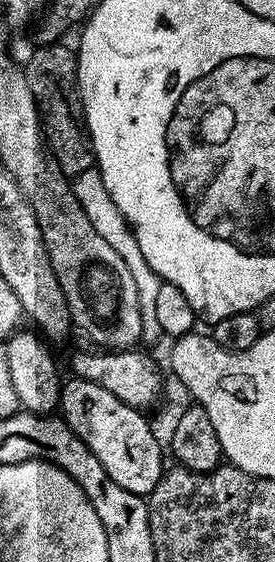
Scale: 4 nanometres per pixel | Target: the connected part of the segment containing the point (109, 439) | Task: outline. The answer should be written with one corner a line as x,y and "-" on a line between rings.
70,378
70,381
67,384
65,381
60,388
60,416
81,438
84,446
88,446
88,450
92,450
92,454
96,454
96,458
100,458
100,466
104,466
104,470
108,470
108,478
112,478
112,482
116,482
116,486
124,486
124,490
137,496
149,497
156,482
160,482
164,471
164,465
162,465
164,448
163,445
162,448
158,445
157,434
150,429
149,422
142,417
145,415
139,409
120,402
120,398
116,398
116,394
108,394
108,390
104,390
104,386
96,386
96,382

